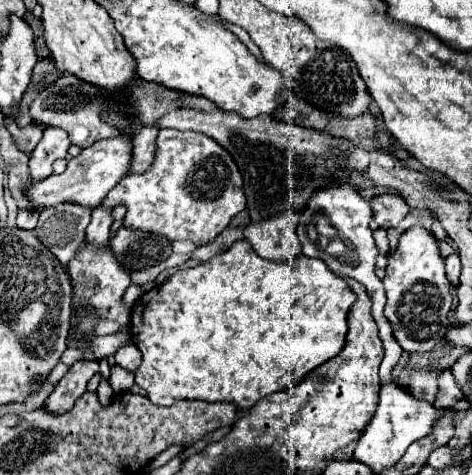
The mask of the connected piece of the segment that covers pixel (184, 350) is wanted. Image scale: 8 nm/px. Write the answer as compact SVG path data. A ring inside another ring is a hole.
M247 239L235 241L225 253L221 253L205 263L191 267L191 269L179 269L169 281L143 293L141 299L133 305L131 325L129 325L131 339L143 355L143 361L139 365L139 369L135 371L135 383L147 391L147 397L151 399L151 403L161 405L161 407L169 407L181 399L201 399L201 401L209 401L209 403L233 401L233 403L237 403L239 409L251 409L261 397L267 397L275 391L283 391L287 387L297 385L307 373L311 373L315 367L323 365L325 361L329 361L343 349L345 335L347 335L347 315L349 315L351 305L355 305L355 293L349 289L349 285L343 279L339 279L335 273L331 273L327 269L327 265L323 265L323 261L307 257L303 253L299 257L295 257L295 261L291 261L291 263L267 261L251 249L251 243Z

